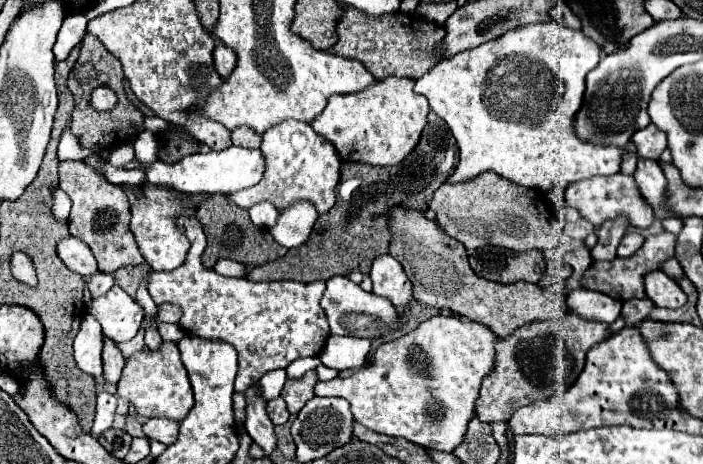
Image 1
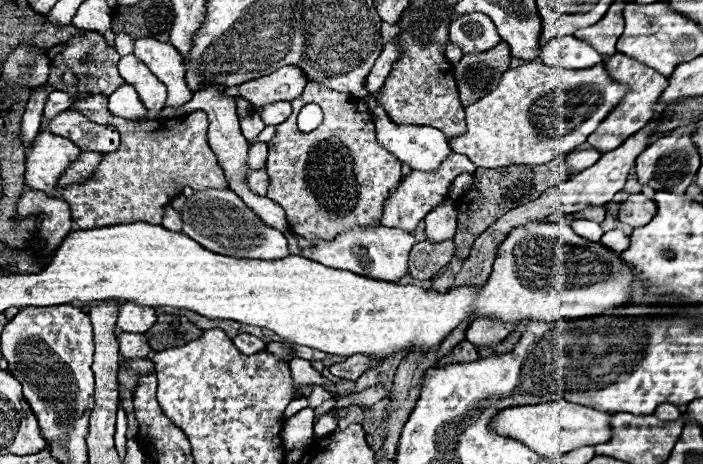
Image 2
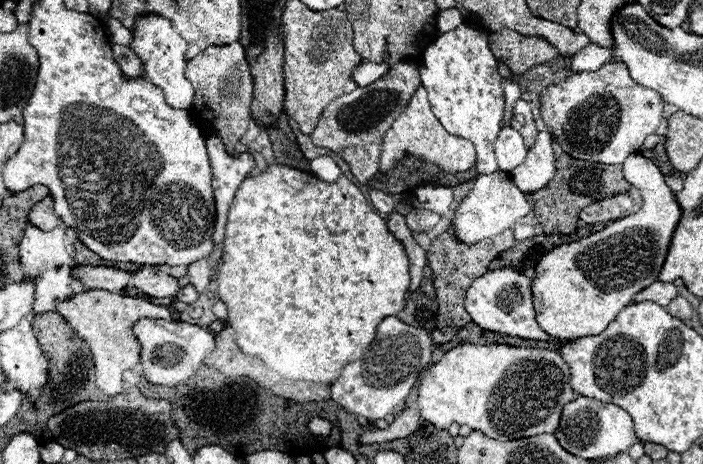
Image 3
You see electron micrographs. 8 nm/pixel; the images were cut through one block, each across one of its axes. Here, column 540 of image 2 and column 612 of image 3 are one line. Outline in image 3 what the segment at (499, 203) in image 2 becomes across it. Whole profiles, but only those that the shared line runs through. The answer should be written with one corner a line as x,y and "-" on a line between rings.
554,138
554,154
556,154
556,174
546,184
546,188
532,192
534,214
540,220
544,234
572,234
576,230
578,212
590,202
608,198
610,194
628,192
630,184
622,176
622,168
618,164
598,164
588,160
574,160
570,154
562,150
562,146

